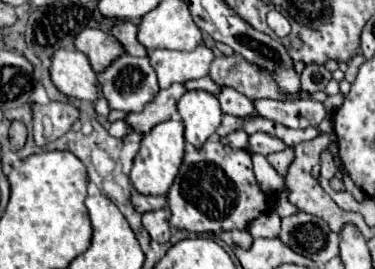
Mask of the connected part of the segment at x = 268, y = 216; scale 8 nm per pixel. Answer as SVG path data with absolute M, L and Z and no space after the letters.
M274 210L264 212L248 224L248 232L252 238L276 238L280 232L280 216Z

